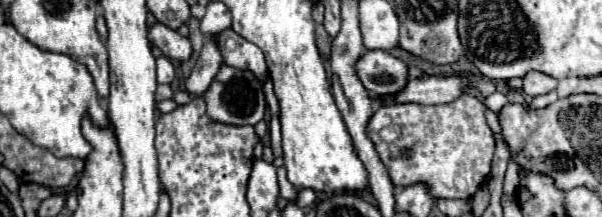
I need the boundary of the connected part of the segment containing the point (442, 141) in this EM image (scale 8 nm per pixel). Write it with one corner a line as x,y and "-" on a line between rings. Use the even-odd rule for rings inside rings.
463,93
457,101
445,105
417,105
417,103
397,103
381,105
367,123
367,137
373,141
381,163
385,165
395,187
409,187
415,183
429,185
429,193
435,199
471,199
473,193
485,183
491,171
491,159
495,151
495,139
485,121
485,105
471,93

